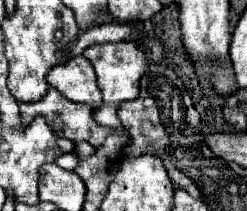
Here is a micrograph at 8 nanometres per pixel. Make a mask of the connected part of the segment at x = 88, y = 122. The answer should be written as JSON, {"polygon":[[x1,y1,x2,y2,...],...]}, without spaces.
{"polygon":[[50,87,46,97,42,97,36,103,20,103,22,121,26,125,36,117,44,115,50,127,60,135,70,139,72,143,88,141,90,145,98,147,104,143,108,129,98,125,92,119,92,107,68,101,58,89]]}

